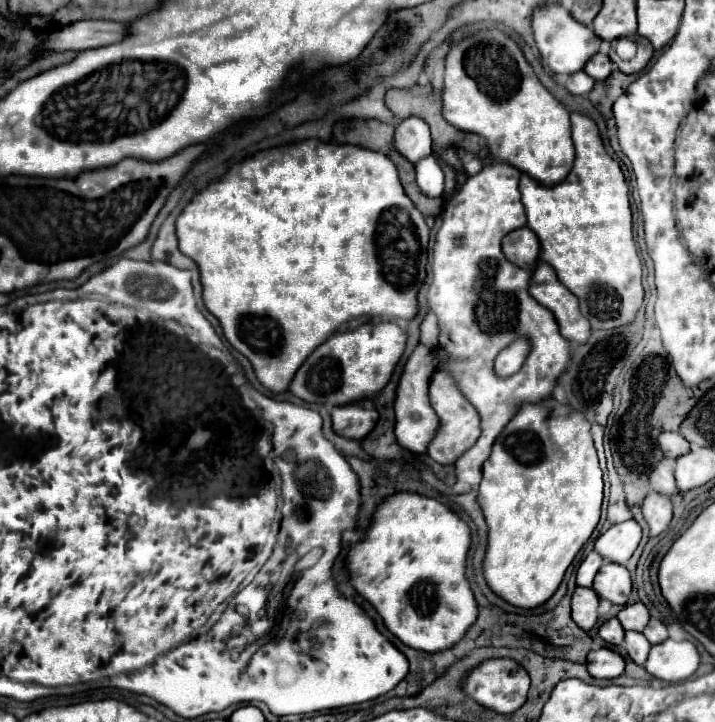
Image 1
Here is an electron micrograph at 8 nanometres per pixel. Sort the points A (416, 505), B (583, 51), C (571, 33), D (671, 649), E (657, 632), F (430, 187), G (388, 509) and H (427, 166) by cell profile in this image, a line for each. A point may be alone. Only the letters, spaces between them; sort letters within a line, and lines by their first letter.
A G
B C
D
E
F H

